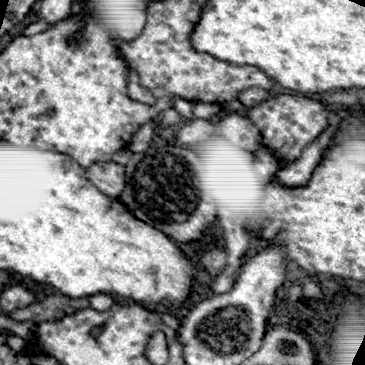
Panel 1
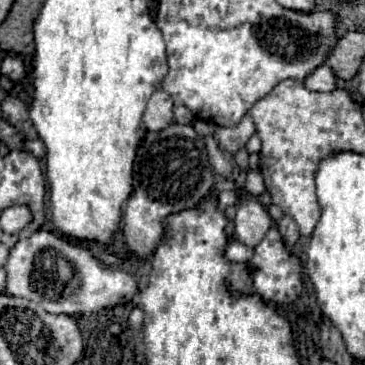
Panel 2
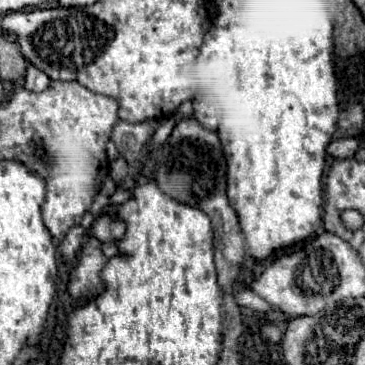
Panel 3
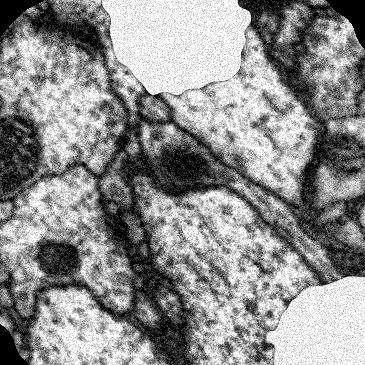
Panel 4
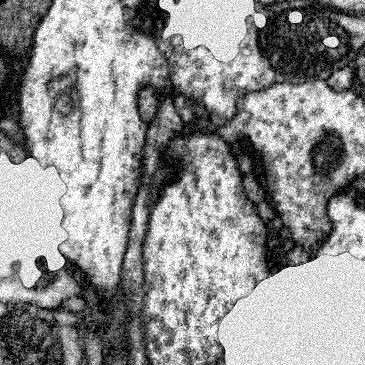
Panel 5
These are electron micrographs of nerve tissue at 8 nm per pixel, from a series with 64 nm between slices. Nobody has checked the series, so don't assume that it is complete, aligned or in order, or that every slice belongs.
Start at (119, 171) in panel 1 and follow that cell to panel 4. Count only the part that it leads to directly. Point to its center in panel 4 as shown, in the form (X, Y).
(154, 109)

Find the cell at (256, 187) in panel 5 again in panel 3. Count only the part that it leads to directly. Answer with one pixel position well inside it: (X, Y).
(119, 169)

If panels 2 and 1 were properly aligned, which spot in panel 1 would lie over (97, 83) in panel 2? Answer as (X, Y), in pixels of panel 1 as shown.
(59, 227)

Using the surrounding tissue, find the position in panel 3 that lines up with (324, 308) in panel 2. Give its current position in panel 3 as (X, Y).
(40, 308)

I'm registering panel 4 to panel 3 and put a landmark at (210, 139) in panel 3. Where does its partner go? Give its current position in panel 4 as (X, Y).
(173, 132)

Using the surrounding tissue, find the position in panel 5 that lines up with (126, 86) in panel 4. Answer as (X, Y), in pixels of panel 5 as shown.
(158, 73)

